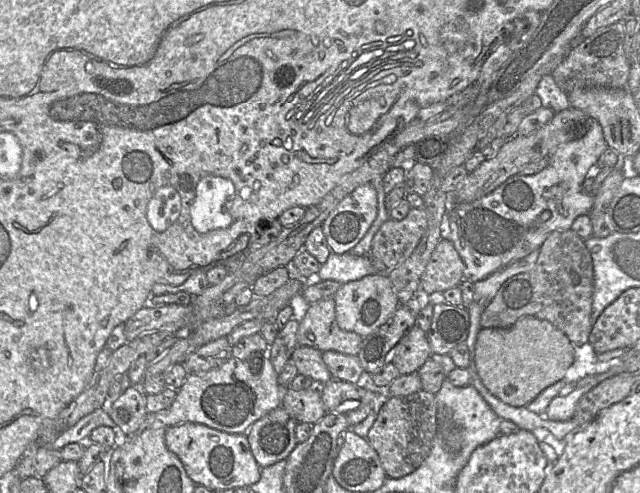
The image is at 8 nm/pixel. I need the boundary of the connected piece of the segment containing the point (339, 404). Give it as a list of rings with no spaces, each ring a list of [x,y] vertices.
[[[332,379],[319,387],[322,402],[327,413],[346,414],[361,405],[371,406],[372,411],[378,411],[382,403],[389,397],[385,390],[372,387],[366,381],[362,384]]]

